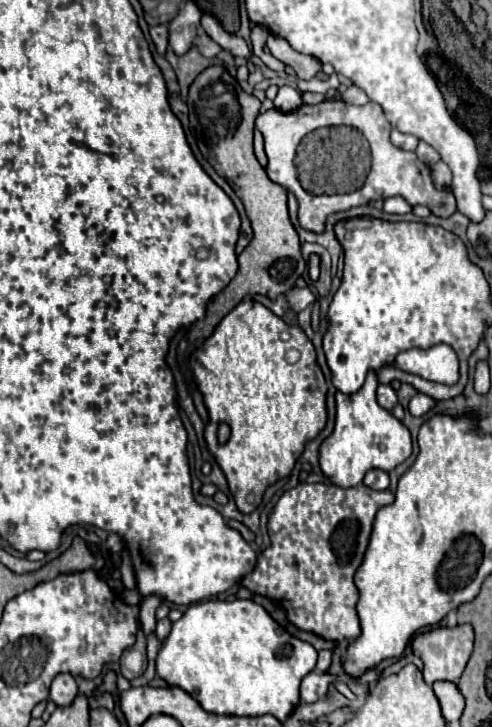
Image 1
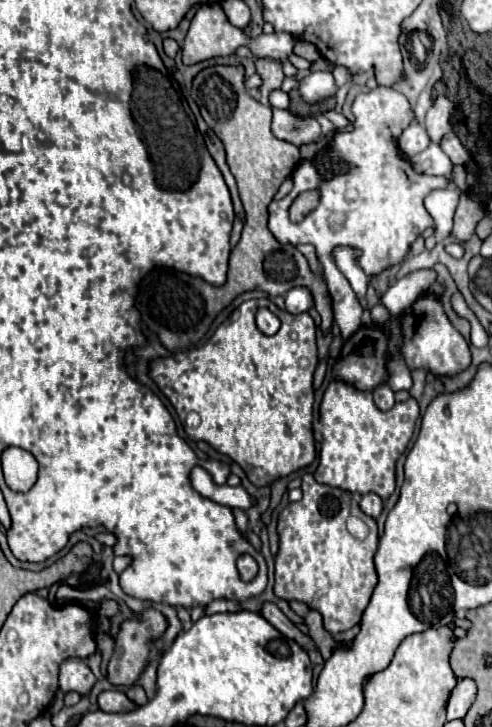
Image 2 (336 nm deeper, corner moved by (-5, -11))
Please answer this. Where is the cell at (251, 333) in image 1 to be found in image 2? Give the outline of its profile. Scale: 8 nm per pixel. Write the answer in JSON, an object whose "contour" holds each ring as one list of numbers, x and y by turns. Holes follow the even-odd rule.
{"contour":[[269,298,243,302,233,316,215,330,215,338,189,354,173,354,169,358,159,358,151,362,151,378,157,382,159,390,171,400,181,422,185,422,189,412,201,416,197,428,187,428,191,440,205,440,221,454,231,456,241,468,253,466,249,474,251,484,267,486,277,478,283,478,299,468,307,468,315,460,315,440,313,440,313,372,317,366,317,344,315,344,315,322,309,314,293,316,275,306,275,316,283,318,281,328,275,336,263,334,255,324,255,312,261,306,275,306]]}

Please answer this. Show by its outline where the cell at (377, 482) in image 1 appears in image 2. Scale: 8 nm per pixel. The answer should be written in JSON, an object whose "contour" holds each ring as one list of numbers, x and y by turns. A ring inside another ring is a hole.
{"contour":[[369,492,369,494,365,494,365,496,361,498,361,510,363,510,367,516,377,518,377,516,381,514,381,510,383,510,383,500,381,500,377,494]]}

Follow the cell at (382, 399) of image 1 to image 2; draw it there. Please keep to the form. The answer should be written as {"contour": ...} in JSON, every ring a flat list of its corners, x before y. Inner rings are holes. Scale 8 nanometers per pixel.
{"contour":[[383,384,381,388,375,388,373,396,375,396,377,408,383,410,383,412,389,410,389,408,393,408,393,404,395,404,395,396,393,396,393,392,391,392,391,388,387,384]]}

